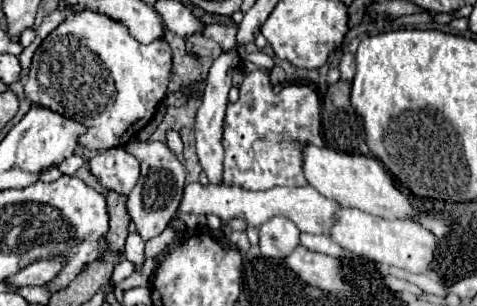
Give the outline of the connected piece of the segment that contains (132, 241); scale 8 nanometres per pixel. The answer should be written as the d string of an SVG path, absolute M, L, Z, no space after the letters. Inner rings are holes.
M137 232L127 236L127 242L125 242L125 258L135 264L135 270L137 272L145 264L145 242L141 240L141 236Z

